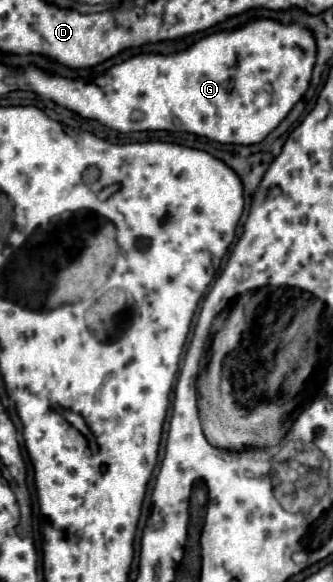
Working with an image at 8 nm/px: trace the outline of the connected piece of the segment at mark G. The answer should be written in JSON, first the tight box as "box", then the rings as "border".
{"box":[27,18,317,144],"border":[[[257,18],[245,22],[235,30],[207,34],[191,48],[181,52],[131,56],[129,60],[111,66],[95,78],[63,78],[47,74],[31,64],[27,68],[27,82],[39,96],[49,98],[55,104],[69,108],[83,118],[97,120],[103,126],[119,132],[191,132],[221,144],[257,144],[281,124],[281,120],[291,112],[291,108],[309,88],[315,54],[317,42],[309,28],[303,28],[299,24],[283,24],[271,18]]]}

